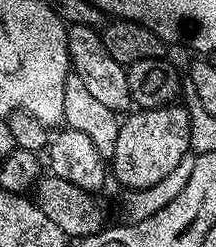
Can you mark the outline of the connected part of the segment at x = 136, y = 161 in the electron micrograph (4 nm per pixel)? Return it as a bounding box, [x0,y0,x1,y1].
[111,105,192,192]

